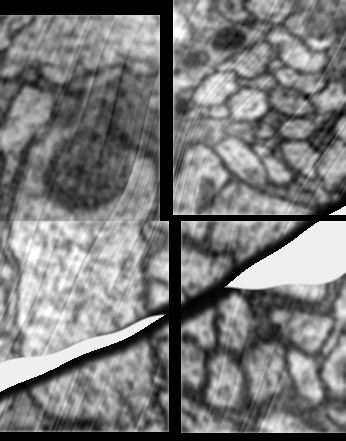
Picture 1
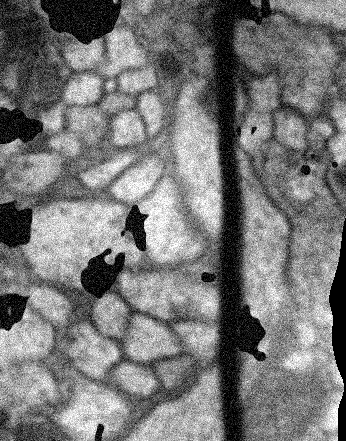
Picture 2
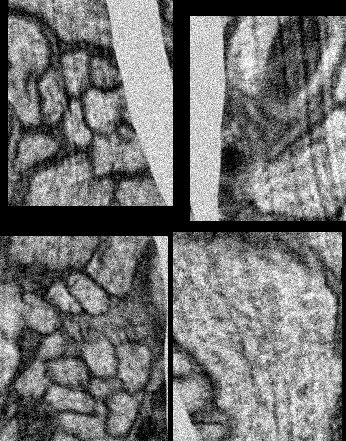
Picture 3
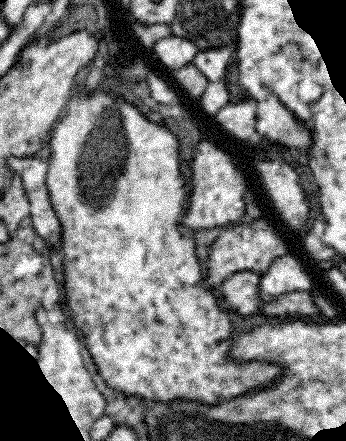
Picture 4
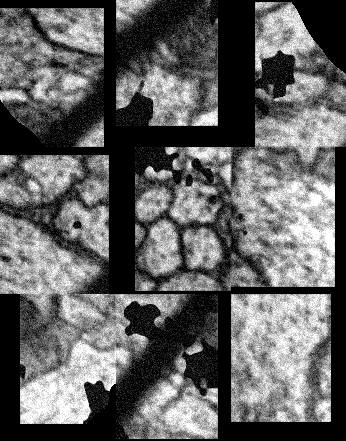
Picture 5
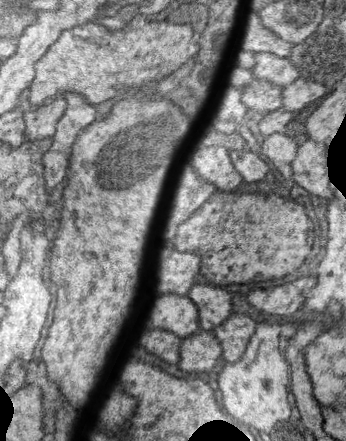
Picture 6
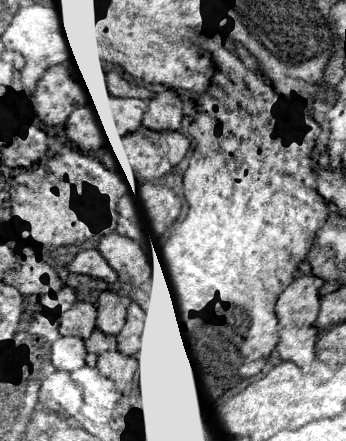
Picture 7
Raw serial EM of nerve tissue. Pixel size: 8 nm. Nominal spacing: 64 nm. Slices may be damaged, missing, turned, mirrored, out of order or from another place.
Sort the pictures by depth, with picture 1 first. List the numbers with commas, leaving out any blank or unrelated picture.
1, 3, 6, 4, 7, 2, 5

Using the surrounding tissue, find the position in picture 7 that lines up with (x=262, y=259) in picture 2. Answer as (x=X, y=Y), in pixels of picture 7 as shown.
(x=291, y=173)

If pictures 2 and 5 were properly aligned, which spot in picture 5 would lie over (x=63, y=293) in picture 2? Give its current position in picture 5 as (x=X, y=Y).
(x=276, y=106)

